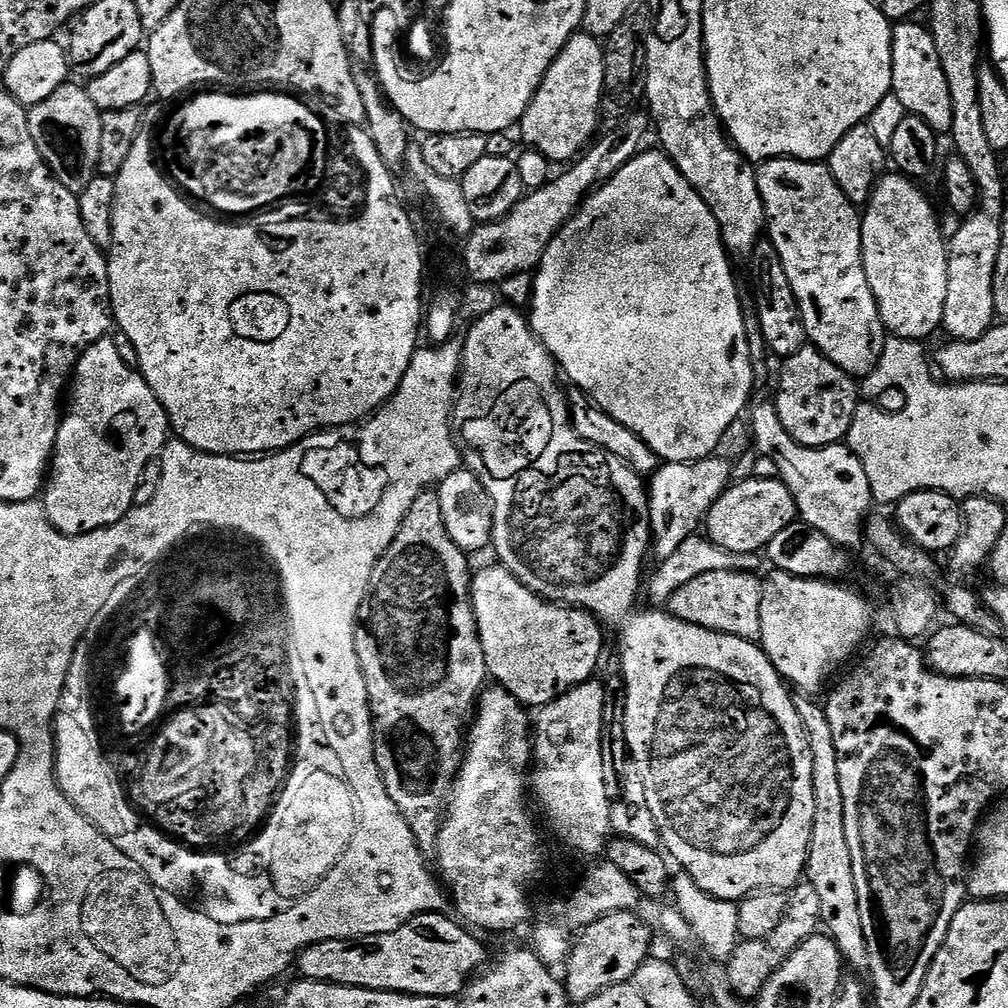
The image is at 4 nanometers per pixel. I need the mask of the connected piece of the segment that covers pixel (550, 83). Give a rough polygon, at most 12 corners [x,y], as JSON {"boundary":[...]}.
{"boundary":[[571,36],[519,139],[575,161],[602,120],[604,49]]}

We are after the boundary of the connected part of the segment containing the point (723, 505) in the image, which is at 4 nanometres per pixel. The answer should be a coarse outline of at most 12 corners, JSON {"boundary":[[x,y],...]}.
{"boundary":[[781,480],[729,483],[706,536],[736,554],[763,553],[796,503]]}

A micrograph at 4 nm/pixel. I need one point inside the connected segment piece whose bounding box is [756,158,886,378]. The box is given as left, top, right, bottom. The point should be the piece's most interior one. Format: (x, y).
(816, 231)

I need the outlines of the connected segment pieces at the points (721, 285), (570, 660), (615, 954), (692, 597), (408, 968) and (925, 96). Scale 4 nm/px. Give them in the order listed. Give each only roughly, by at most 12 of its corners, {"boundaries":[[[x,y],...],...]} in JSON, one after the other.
{"boundaries":[[[637,152],[549,241],[530,323],[661,461],[753,391],[720,227]],[[499,562],[473,575],[489,677],[521,704],[593,679],[605,629]],[[632,910],[595,917],[562,976],[582,1006],[629,983],[654,937]],[[717,570],[674,590],[682,622],[759,641],[762,580]],[[440,910],[299,952],[305,980],[459,997],[483,942]],[[892,24],[892,90],[905,113],[952,131],[950,86],[927,27]]]}

